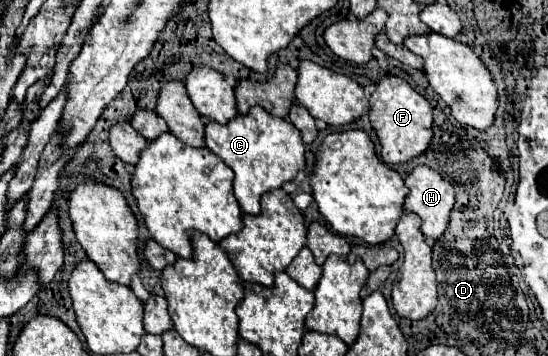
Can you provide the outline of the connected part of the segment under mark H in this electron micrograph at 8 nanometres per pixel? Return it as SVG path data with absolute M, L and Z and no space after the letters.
M425 165L407 173L405 185L409 187L405 211L417 213L423 219L421 231L425 237L439 239L449 225L449 213L455 205L453 185Z

